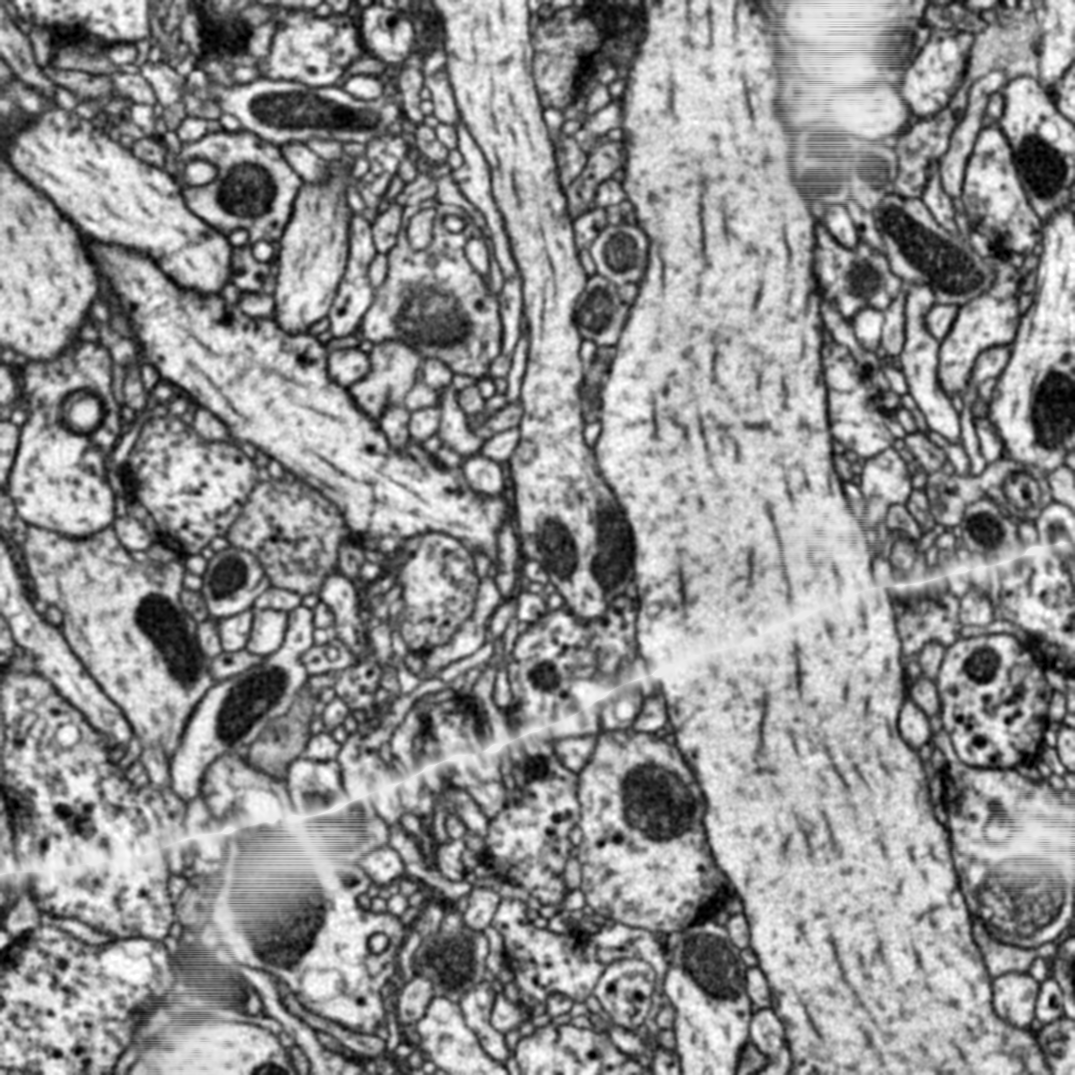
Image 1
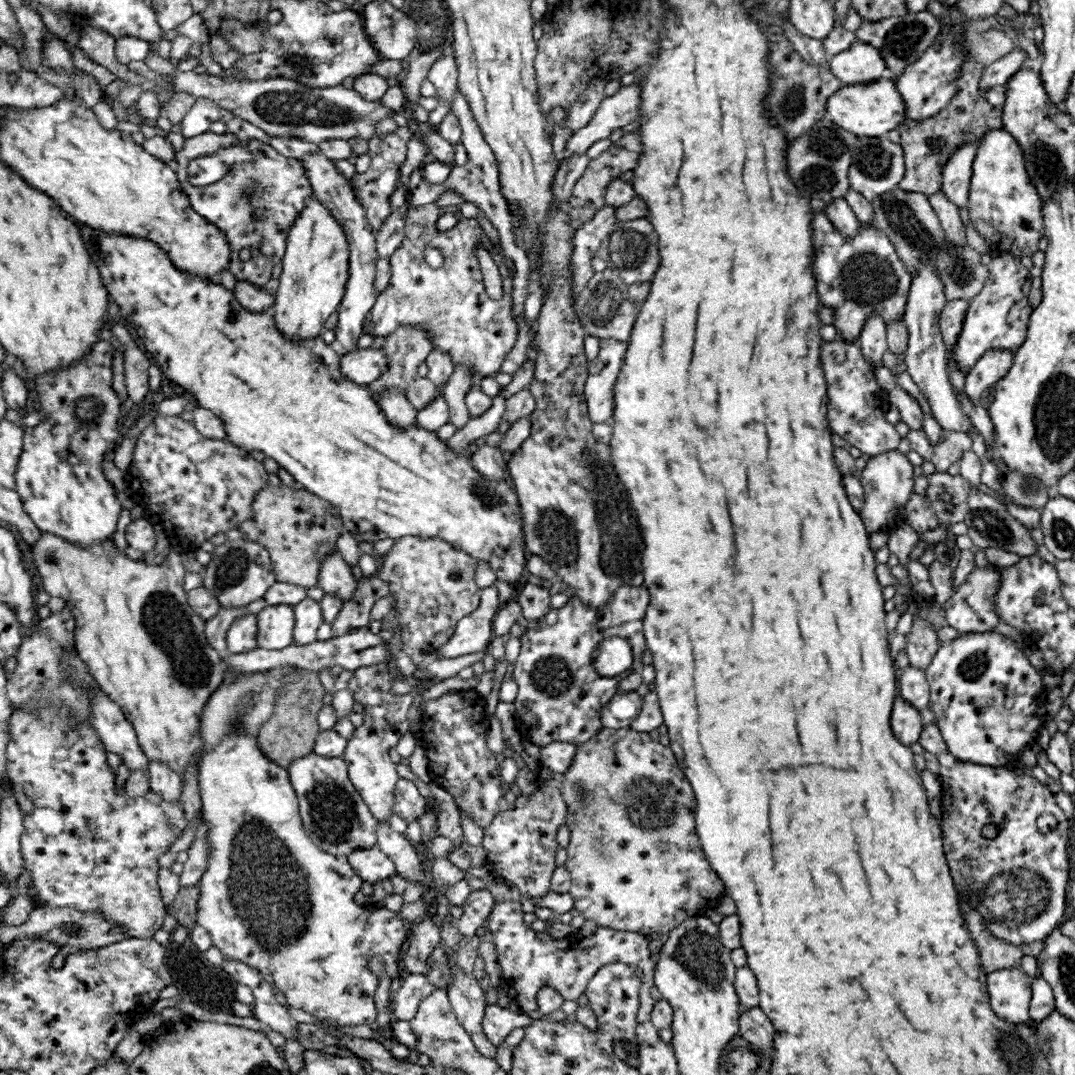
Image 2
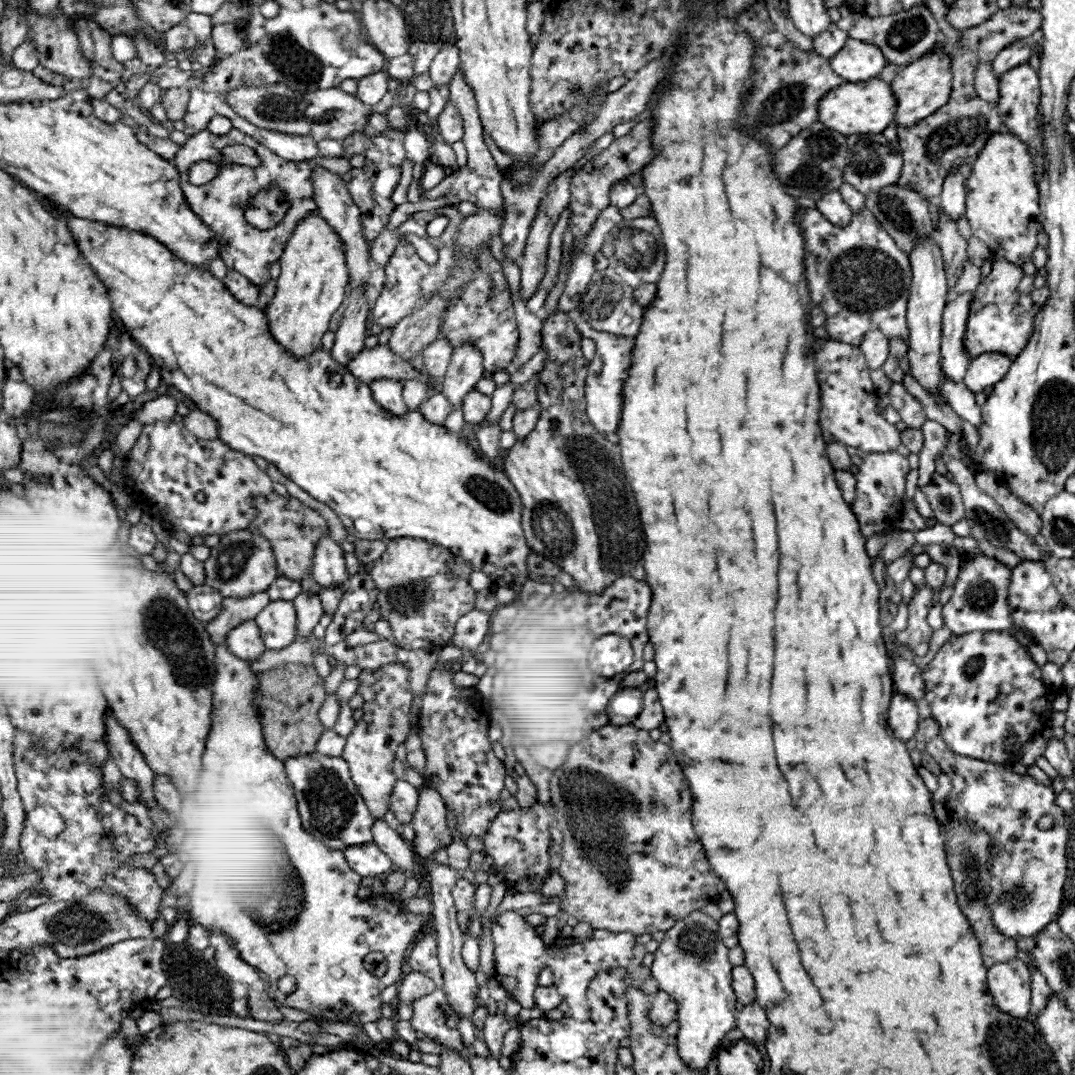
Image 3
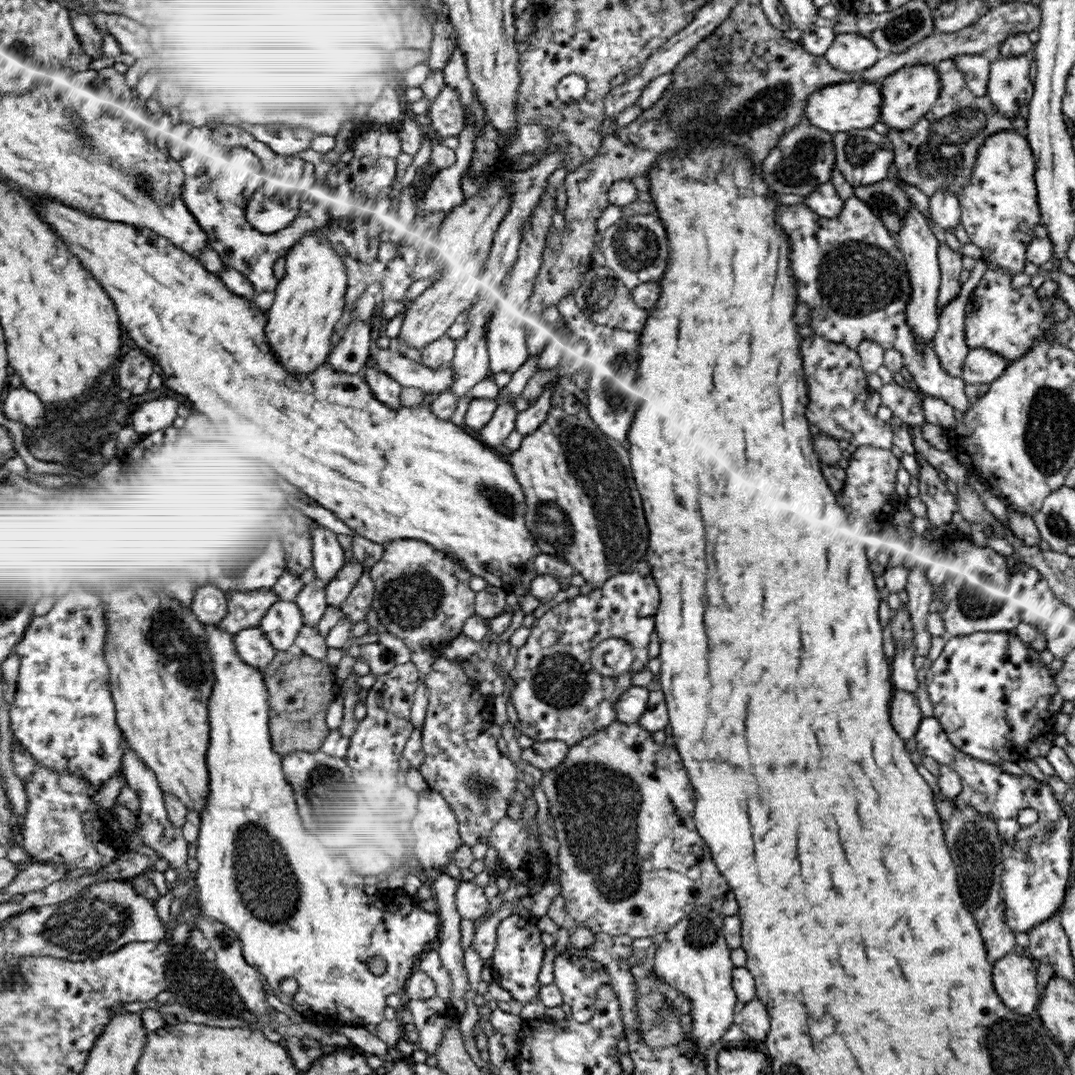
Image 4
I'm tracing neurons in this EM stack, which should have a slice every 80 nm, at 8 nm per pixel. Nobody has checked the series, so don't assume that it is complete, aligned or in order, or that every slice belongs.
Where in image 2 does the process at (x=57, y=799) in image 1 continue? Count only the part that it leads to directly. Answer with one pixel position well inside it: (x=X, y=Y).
(x=88, y=848)

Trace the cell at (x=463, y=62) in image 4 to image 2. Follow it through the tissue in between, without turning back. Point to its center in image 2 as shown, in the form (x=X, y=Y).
(x=479, y=181)

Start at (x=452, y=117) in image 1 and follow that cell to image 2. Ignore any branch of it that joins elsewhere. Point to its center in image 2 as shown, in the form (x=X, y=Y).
(x=445, y=77)

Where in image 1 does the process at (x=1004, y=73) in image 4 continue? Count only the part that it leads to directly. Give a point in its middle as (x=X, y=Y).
(x=1045, y=146)

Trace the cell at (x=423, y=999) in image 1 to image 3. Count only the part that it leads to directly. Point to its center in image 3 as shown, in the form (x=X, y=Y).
(x=416, y=986)

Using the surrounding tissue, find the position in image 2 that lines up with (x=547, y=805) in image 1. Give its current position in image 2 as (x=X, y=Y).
(x=541, y=807)

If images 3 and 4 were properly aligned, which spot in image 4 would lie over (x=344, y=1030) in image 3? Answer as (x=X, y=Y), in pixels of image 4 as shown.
(x=348, y=1032)

